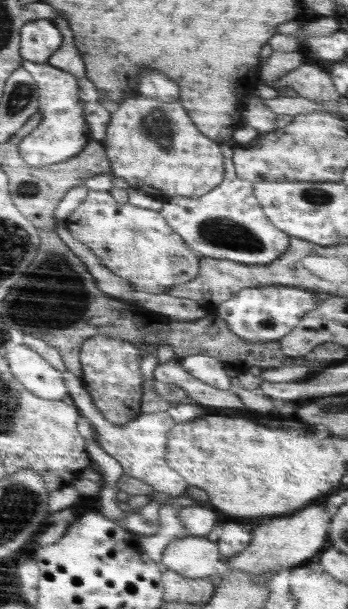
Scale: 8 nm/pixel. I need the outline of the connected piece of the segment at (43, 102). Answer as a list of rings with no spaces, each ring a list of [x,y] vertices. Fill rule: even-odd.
[[[23,61],[21,64],[36,81],[37,84],[37,96],[39,104],[39,113],[42,115],[42,120],[40,124],[27,134],[19,144],[20,156],[30,165],[30,166],[44,166],[46,164],[56,164],[64,160],[72,158],[77,155],[85,146],[91,138],[90,127],[87,126],[85,121],[85,114],[83,109],[83,102],[79,99],[79,80],[76,76],[71,75],[69,72],[64,72],[55,66],[46,63],[33,63],[32,61]]]

